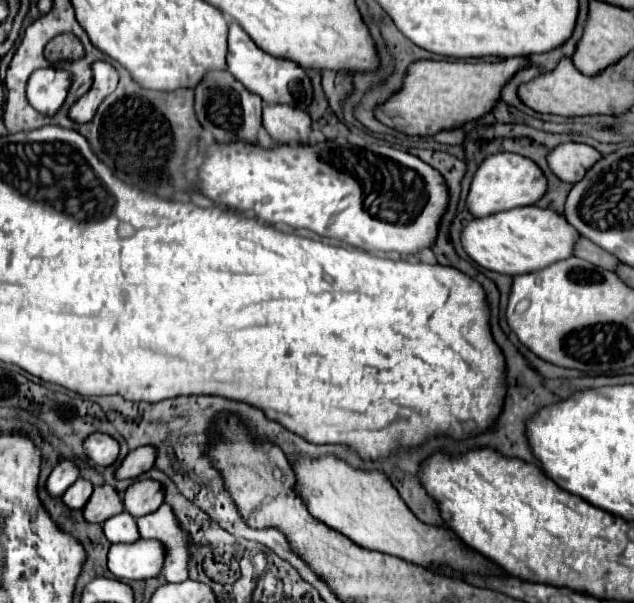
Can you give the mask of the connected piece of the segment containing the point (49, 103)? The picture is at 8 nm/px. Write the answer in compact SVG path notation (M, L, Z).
M54 65L46 69L36 69L27 82L27 99L39 113L52 117L64 105L70 85L72 73L66 69Z

